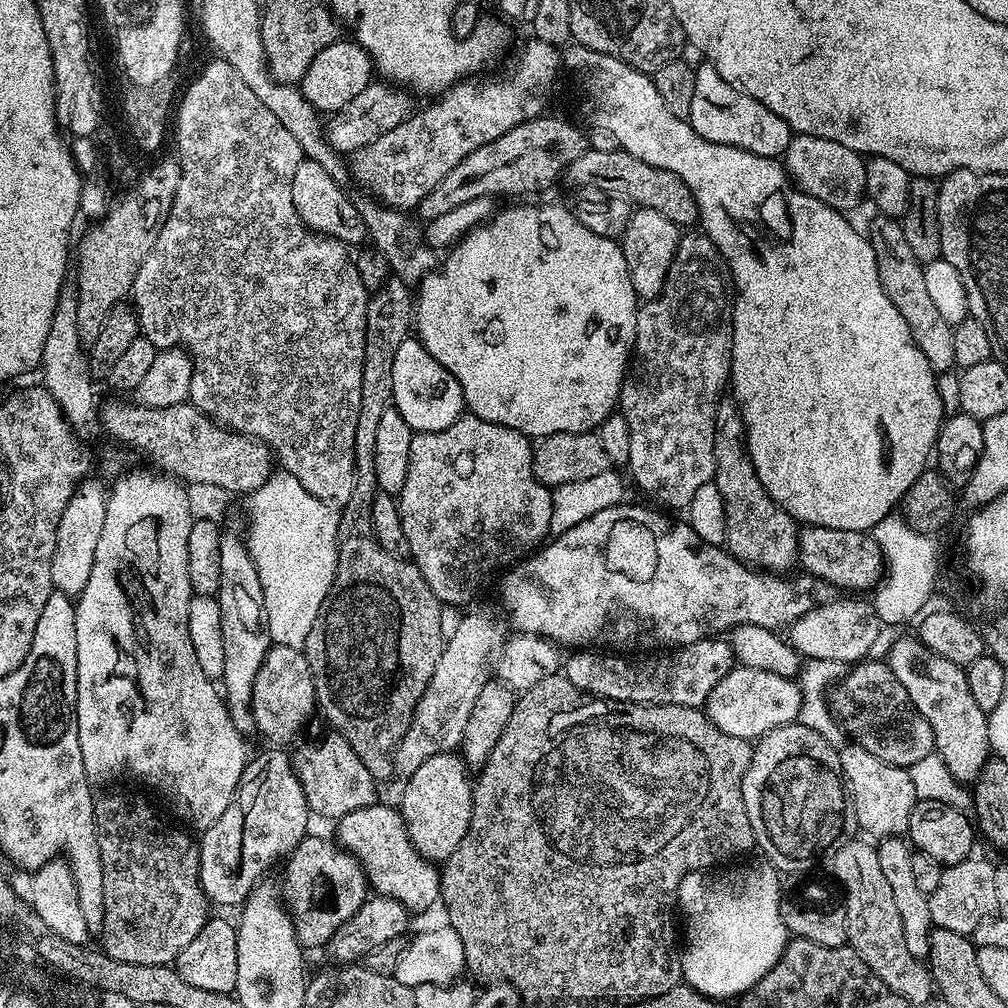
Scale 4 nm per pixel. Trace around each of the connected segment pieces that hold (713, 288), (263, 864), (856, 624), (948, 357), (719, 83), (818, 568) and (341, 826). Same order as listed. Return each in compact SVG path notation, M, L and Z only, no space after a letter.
M699 231L696 232L689 236L688 233L681 235L676 256L659 296L639 305L636 314L636 347L632 349L628 371L624 373L618 405L618 411L630 426L627 471L632 471L633 482L650 499L657 500L652 502L665 504L660 505L665 509L687 509L690 498L694 498L700 487L713 483L716 474L716 411L725 395L732 371L732 271L714 242L710 242L710 238Z
M272 752L265 760L256 761L249 759L248 765L236 787L234 798L230 806L226 806L222 818L208 828L203 829L199 837L200 849L200 885L207 894L209 901L216 904L243 905L251 894L253 886L265 879L264 871L276 859L287 857L288 853L295 850L298 842L309 831L308 820L310 813L306 794L302 794L300 779L296 776L296 769L292 766L292 756L284 752Z
M833 598L819 604L814 610L802 614L790 625L790 642L808 660L851 666L867 657L880 636L882 621L876 616L876 609L865 600L839 600Z
M873 215L870 239L874 250L874 262L878 262L878 282L882 282L882 290L886 290L886 298L898 306L898 314L906 318L906 326L910 326L910 334L914 334L914 342L922 354L926 354L926 362L930 362L932 371L939 374L949 371L954 365L954 327L945 322L926 290L924 265L914 258L910 246L904 237L904 225L899 219Z
M701 62L695 65L695 69L694 99L686 117L692 129L710 142L750 150L759 156L783 157L794 135L790 125L782 122L774 110L740 91L737 85L726 82L714 65Z
M804 526L799 529L798 564L809 576L825 580L833 589L875 589L884 575L884 556L876 545L876 539L868 532L834 530L830 526Z
M383 802L362 806L362 810L350 810L350 814L335 821L334 828L334 836L340 847L352 853L364 867L375 895L402 902L402 906L412 914L424 912L432 903L440 900L441 869L414 850L399 807L392 805L391 808Z

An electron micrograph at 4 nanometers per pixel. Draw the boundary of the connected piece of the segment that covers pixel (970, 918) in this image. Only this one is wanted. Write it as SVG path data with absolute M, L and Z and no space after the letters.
M979 854L968 856L962 862L954 862L944 868L938 887L928 893L930 918L935 927L954 930L954 934L971 937L974 926L979 926L985 918L997 915L1000 892L996 889L996 868Z

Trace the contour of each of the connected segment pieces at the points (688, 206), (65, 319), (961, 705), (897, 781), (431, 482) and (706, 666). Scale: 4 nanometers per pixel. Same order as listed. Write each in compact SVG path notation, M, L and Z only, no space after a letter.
M585 150L573 164L568 167L567 175L576 180L584 180L587 187L611 192L613 196L623 196L625 200L641 208L658 210L670 222L681 226L695 225L700 218L700 211L694 202L694 194L670 170L650 166L634 154L623 150L607 152L606 150Z
M65 283L54 310L54 318L50 322L50 334L46 334L46 346L42 350L39 367L44 368L42 387L58 402L58 406L68 417L68 423L77 429L84 428L94 420L96 396L92 393L92 376L88 373L90 360L80 343L78 334L78 294L75 283Z
M914 636L912 638L898 637L893 642L888 656L886 655L886 663L890 666L890 670L894 670L894 678L902 682L915 708L926 718L926 722L930 723L934 734L935 753L942 757L944 765L959 783L973 783L979 777L982 766L989 759L991 748L987 713L979 709L978 702L971 697L967 671L961 665L934 654Z
M845 743L839 753L842 779L859 831L869 832L864 834L875 838L904 836L909 826L909 812L917 802L908 769L895 768L893 764L882 762L882 758L874 758L874 754L860 744Z
M471 414L460 416L450 426L446 426L446 430L418 432L413 435L410 442L410 466L406 470L406 482L398 494L400 521L402 522L402 532L406 534L408 556L412 563L418 566L418 570L426 578L430 590L434 590L434 594L440 599L441 605L470 603L491 582L491 572L498 571L497 573L499 573L501 570L508 570L519 564L521 560L525 559L526 554L531 553L549 535L552 492L542 482L538 482L538 478L534 474L533 447L533 441L529 437L523 436L518 430L510 430L501 424L491 424Z
M724 638L682 644L663 654L644 654L641 660L631 660L628 657L631 655L609 654L604 650L576 650L571 654L573 656L569 660L567 657L562 664L563 675L570 682L583 692L627 704L673 704L700 708L707 705L710 690L714 690L714 686L718 686L721 678L734 666L732 645Z

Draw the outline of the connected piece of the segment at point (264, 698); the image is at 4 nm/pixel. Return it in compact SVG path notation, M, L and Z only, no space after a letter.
M272 644L254 678L252 691L252 723L255 731L272 740L288 740L304 728L304 723L317 711L316 687L303 651L290 646Z

